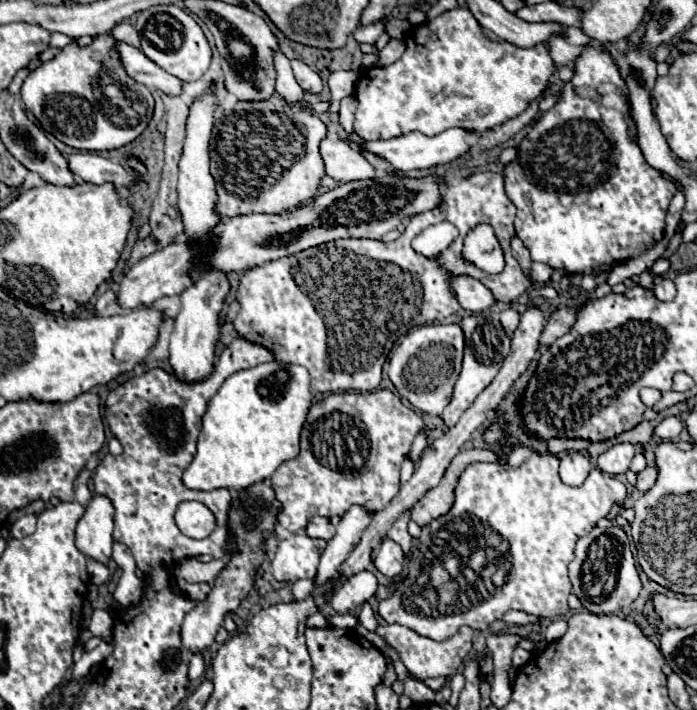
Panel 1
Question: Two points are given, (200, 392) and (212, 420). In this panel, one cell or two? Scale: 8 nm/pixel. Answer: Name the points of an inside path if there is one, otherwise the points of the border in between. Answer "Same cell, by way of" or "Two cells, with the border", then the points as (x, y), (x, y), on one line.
Two cells, with the border (195, 456), (198, 436), (202, 427), (202, 416), (206, 413), (208, 402), (216, 395), (224, 380), (235, 373)

